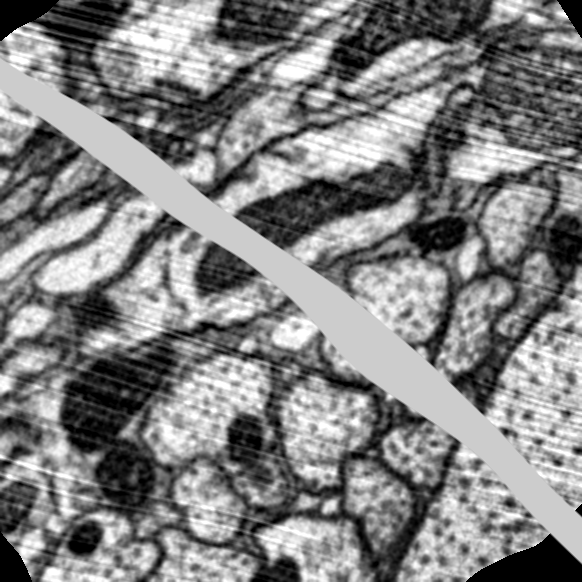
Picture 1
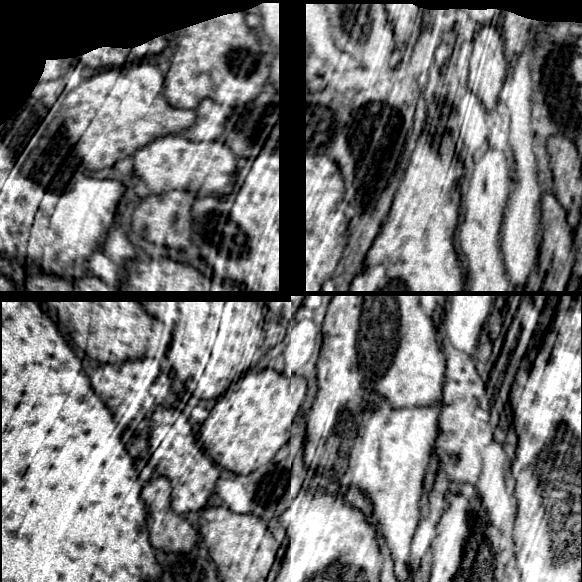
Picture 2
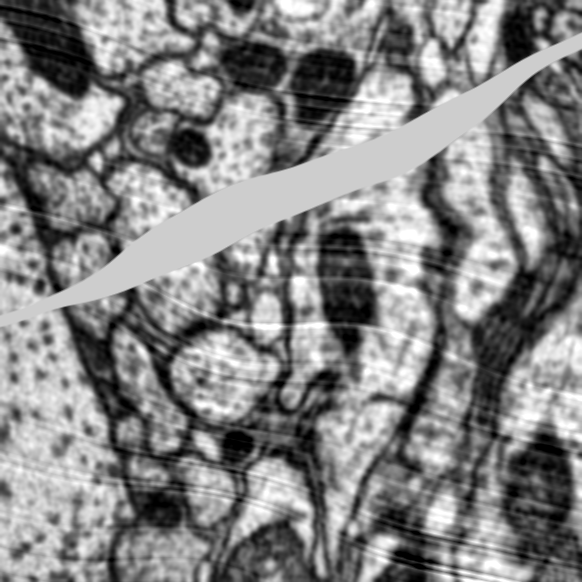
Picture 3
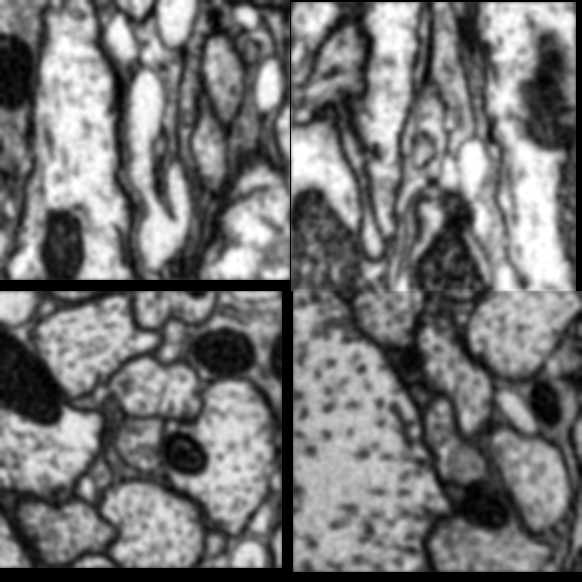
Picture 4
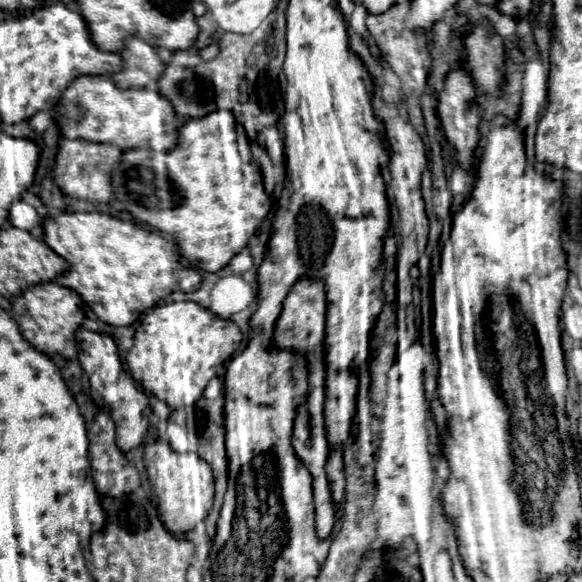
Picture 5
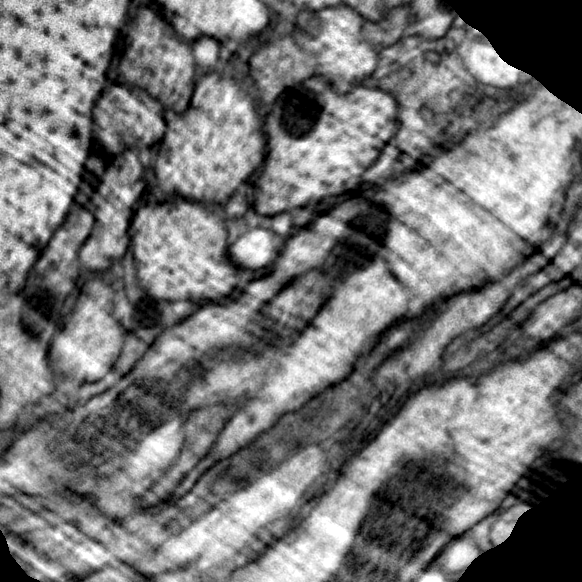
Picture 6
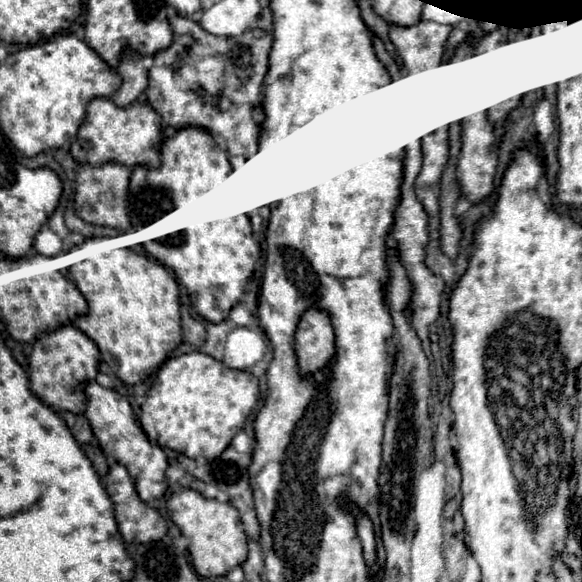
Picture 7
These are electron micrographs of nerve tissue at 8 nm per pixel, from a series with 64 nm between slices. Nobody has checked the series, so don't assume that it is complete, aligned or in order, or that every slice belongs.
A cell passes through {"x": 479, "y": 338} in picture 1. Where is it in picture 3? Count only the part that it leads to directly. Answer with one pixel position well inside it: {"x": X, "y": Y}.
{"x": 141, "y": 389}

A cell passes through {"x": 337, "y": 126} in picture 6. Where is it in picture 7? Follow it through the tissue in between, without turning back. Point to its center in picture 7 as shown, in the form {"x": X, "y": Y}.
{"x": 201, "y": 230}

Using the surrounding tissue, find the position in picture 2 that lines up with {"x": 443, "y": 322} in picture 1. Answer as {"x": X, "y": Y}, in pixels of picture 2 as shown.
{"x": 205, "y": 449}

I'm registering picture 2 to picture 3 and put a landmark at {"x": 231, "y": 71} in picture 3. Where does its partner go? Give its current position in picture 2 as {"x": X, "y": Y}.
{"x": 241, "y": 133}

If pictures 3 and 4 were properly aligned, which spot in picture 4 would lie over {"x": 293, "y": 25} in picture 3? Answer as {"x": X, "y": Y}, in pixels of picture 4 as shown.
{"x": 253, "y": 307}

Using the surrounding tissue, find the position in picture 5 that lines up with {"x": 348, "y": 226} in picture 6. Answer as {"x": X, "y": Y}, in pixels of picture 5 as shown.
{"x": 296, "y": 227}

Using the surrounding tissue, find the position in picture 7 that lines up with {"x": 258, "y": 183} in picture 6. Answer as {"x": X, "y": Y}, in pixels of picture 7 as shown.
{"x": 194, "y": 303}

